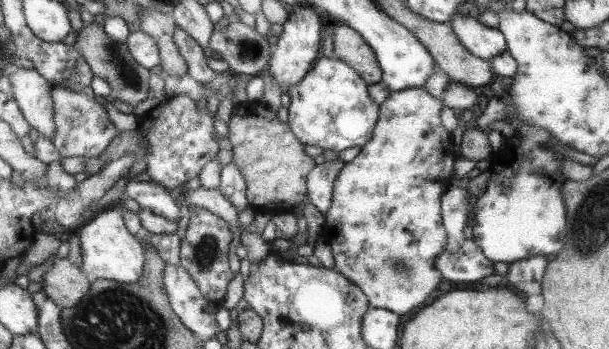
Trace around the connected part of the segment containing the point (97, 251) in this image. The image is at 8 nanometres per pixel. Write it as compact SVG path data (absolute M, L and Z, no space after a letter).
M105 208L94 214L80 232L82 263L85 275L93 274L97 279L116 280L130 284L138 282L145 271L145 248L140 238L132 236L126 226L120 210Z

